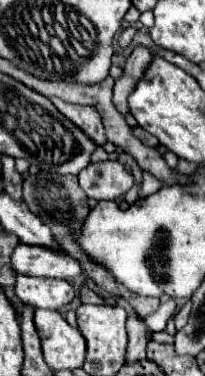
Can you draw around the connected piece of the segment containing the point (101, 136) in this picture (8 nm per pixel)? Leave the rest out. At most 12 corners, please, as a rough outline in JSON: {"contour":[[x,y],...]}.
{"contour":[[51,98],[55,108],[73,120],[97,146],[103,146],[105,130],[93,106],[67,104]]}

